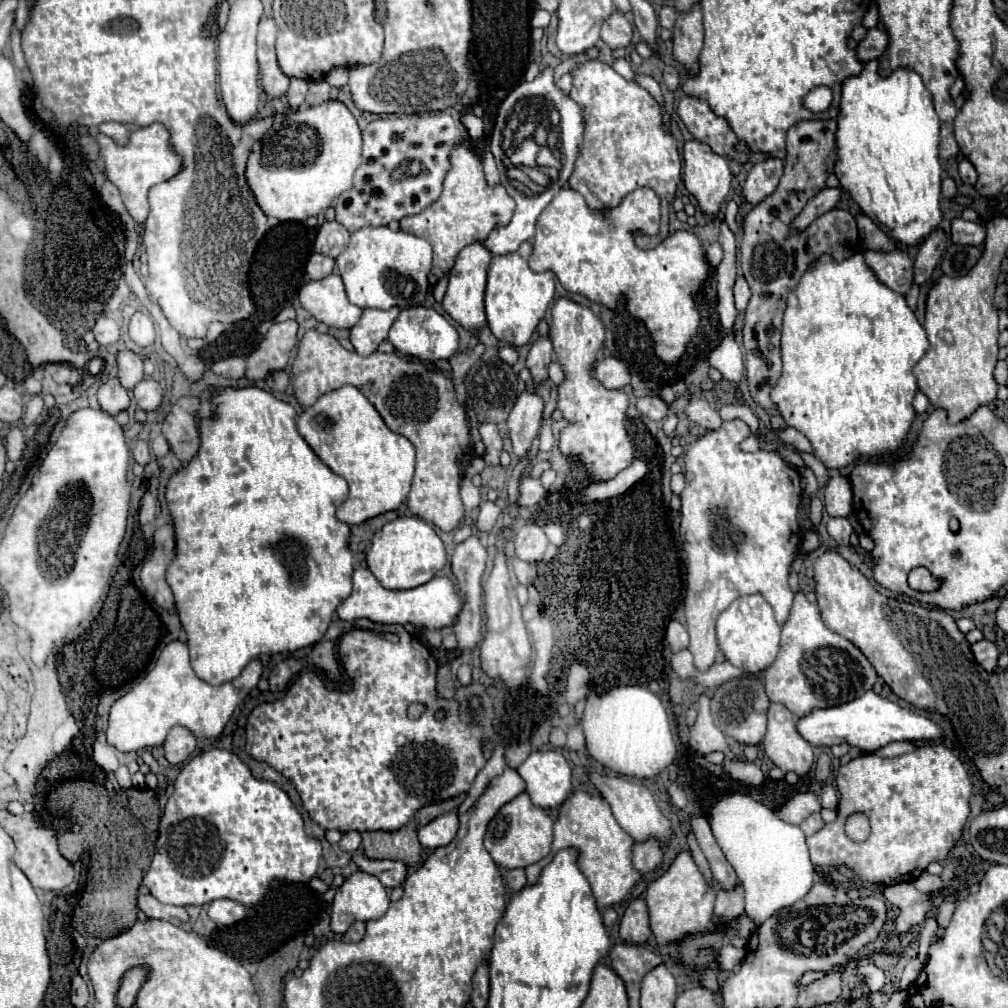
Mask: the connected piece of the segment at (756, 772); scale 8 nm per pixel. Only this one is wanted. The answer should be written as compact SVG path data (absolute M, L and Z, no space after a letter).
M726 758L724 768L730 772L730 776L740 778L740 782L748 784L748 786L762 786L766 782L766 774L762 772L762 768L754 762L730 762Z

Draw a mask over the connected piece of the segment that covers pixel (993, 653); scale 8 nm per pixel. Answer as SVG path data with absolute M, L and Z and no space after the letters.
M982 640L982 642L976 642L972 644L972 652L974 652L974 658L976 662L988 670L988 672L994 672L996 666L998 666L998 646L994 642L988 642L988 640Z

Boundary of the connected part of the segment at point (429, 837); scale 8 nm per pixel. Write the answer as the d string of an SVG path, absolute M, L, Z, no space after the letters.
M448 812L448 814L434 818L426 826L422 826L418 830L418 840L422 846L434 850L434 848L450 844L452 838L456 836L456 832L458 832L458 814Z

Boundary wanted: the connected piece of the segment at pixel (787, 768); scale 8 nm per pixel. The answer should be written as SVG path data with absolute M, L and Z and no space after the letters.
M770 704L768 732L762 740L764 752L782 772L806 776L814 766L812 746L796 732L794 716L784 704Z

